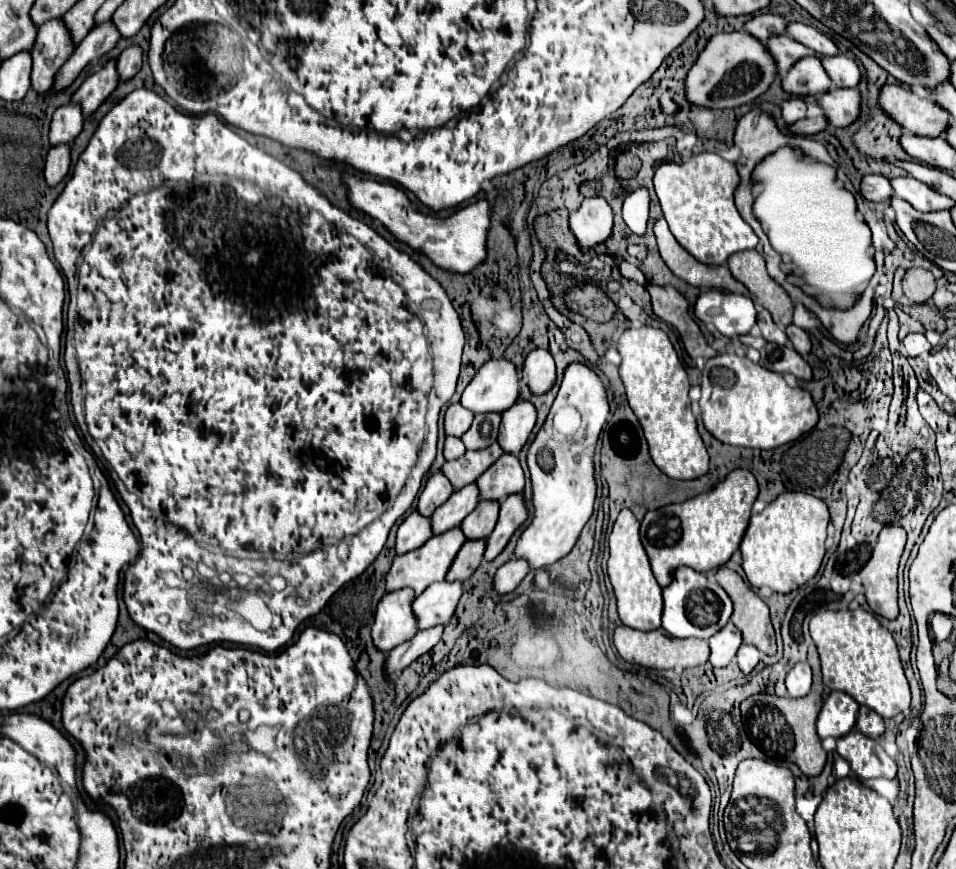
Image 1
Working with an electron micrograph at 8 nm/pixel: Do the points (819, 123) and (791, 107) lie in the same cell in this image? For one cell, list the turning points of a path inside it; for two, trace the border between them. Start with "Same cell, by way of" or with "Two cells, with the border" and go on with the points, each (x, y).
Two cells, with the border (790, 125), (793, 125), (795, 122), (801, 121), (803, 118), (806, 118), (806, 115), (808, 114), (809, 105), (808, 103), (806, 103), (805, 98)

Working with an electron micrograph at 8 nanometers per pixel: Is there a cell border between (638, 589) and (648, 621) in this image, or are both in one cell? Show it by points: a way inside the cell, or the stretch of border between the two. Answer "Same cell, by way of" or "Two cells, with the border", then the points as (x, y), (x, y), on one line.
Same cell, by way of (638, 606)

